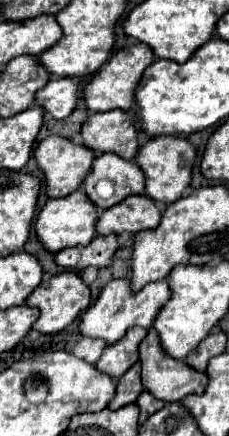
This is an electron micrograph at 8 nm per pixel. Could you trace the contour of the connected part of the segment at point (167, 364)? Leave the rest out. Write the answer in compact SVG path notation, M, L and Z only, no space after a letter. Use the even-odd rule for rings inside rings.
M153 328L145 336L145 340L139 344L139 352L141 352L141 366L143 366L143 370L141 370L143 386L155 398L159 398L163 402L179 402L179 400L183 400L189 394L201 394L201 392L205 392L209 376L205 372L199 372L199 370L191 368L185 360L169 358L163 352L163 346L159 344L159 334Z

